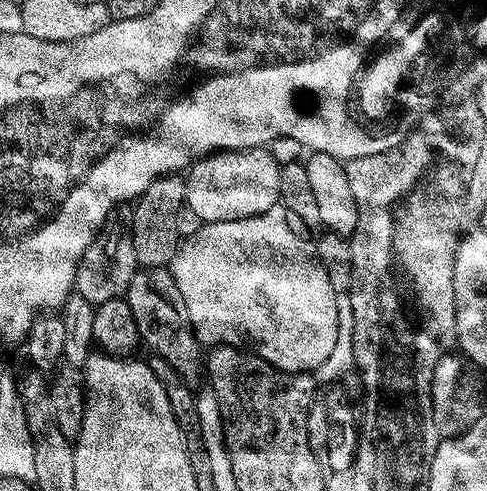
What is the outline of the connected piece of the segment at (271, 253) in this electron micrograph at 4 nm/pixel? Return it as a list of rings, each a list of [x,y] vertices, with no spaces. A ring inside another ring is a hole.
[[[278,204],[270,208],[267,212],[256,214],[243,220],[231,220],[230,222],[206,222],[201,230],[195,232],[189,238],[180,243],[177,255],[171,263],[171,273],[175,284],[179,284],[179,296],[183,296],[183,304],[187,304],[187,316],[193,325],[193,332],[197,336],[198,343],[206,347],[215,346],[236,346],[244,347],[248,340],[258,358],[267,360],[275,368],[286,370],[288,374],[304,374],[306,372],[316,372],[319,364],[331,356],[331,351],[335,349],[335,340],[339,336],[339,312],[337,311],[338,291],[331,288],[331,280],[327,280],[327,272],[322,268],[320,260],[317,259],[314,247],[309,246],[293,231],[294,223],[287,213],[284,205]]]

